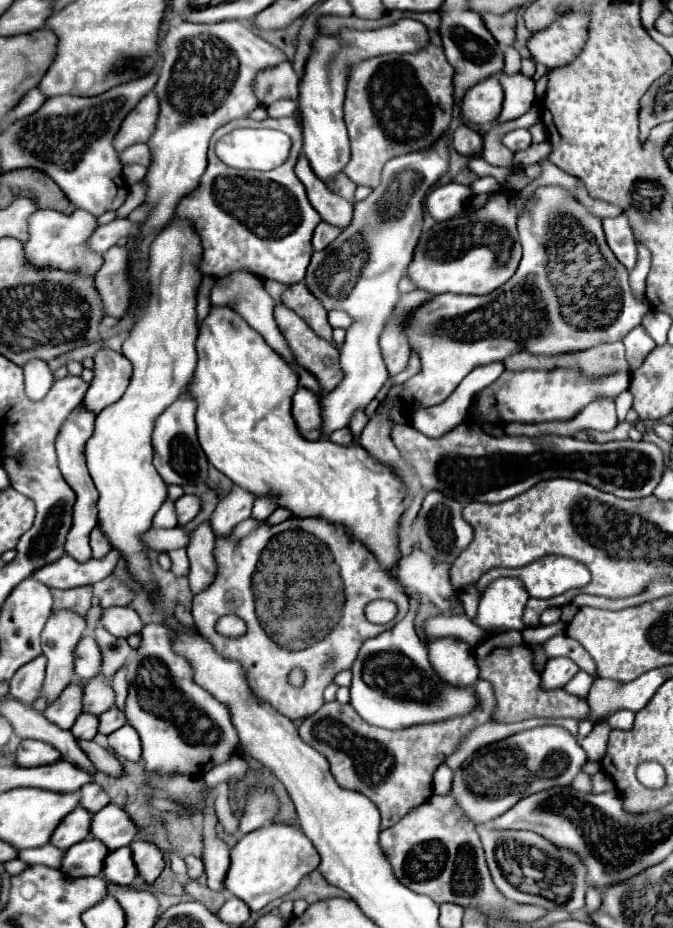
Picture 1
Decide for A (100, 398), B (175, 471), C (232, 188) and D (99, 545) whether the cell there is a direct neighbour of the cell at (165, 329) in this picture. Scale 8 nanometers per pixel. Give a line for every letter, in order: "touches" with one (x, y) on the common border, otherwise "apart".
A: touches (127, 385)
B: touches (152, 436)
C: touches (198, 239)
D: touches (105, 535)

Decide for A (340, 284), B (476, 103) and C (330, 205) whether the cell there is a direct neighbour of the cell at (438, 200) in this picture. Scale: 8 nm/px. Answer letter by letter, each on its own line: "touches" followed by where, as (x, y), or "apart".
A: touches (424, 197)
B: apart
C: apart

